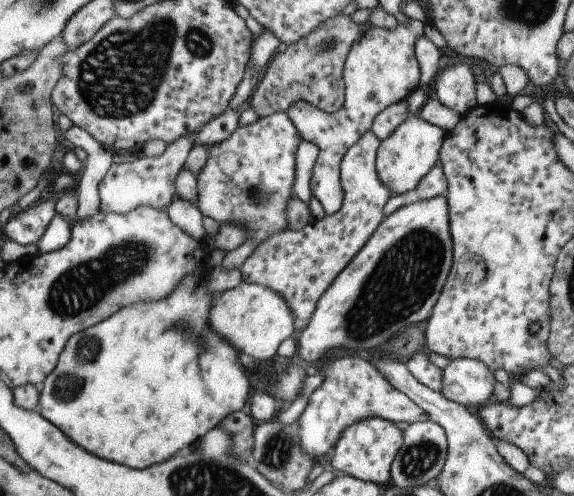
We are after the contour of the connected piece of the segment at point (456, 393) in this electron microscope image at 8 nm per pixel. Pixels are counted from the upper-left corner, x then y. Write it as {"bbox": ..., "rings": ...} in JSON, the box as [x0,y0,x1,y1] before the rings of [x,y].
{"bbox":[439,358,494,410],"rings":[[[457,358],[442,370],[439,392],[447,400],[474,410],[493,398],[494,374],[479,360]]]}

